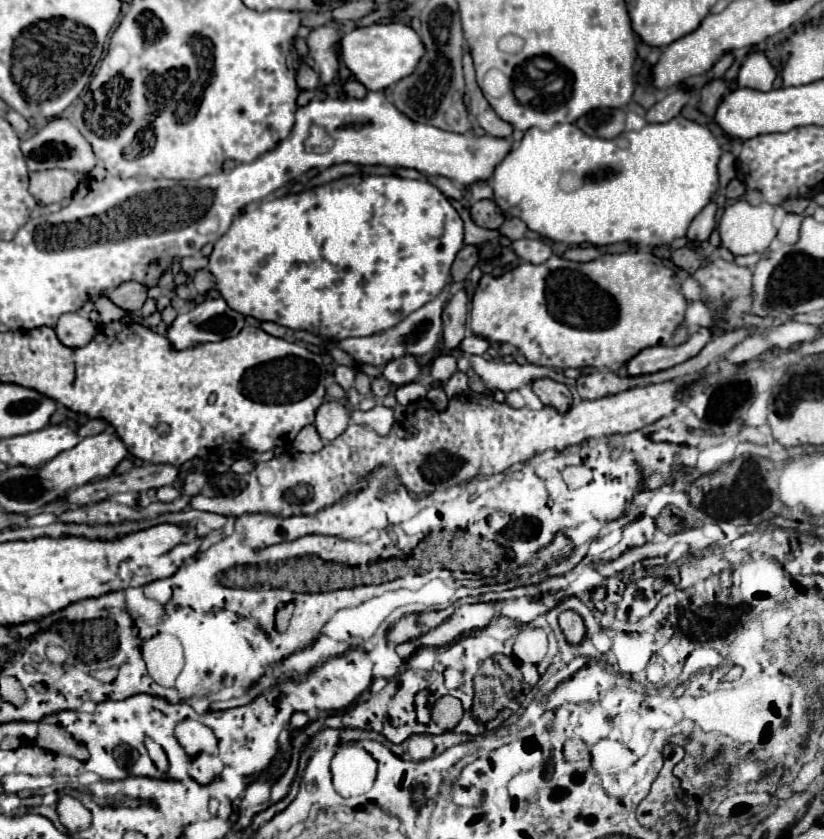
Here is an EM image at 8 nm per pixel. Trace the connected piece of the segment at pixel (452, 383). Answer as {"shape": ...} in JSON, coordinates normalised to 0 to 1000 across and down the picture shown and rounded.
{"shape":[[[553,442],[541,456],[539,456],[539,466],[544,471],[544,476],[551,476],[551,471],[558,471],[561,466],[568,466],[568,449],[561,442]]]}

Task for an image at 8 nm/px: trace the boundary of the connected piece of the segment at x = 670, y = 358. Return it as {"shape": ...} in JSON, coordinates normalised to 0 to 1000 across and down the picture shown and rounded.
{"shape":[[[850,390],[842,399],[835,402],[835,406],[830,411],[823,414],[789,414],[777,418],[769,428],[765,428],[760,433],[760,442],[762,447],[784,447],[784,445],[796,445],[796,442],[806,442],[813,440],[818,435],[825,435],[840,426],[845,426],[857,409],[864,404],[862,392]]]}

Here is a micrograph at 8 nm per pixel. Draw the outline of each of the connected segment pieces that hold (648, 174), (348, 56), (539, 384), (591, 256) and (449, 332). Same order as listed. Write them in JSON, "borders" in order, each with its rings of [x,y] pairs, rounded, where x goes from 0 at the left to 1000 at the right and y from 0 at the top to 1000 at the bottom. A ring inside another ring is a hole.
{"borders":[[[[828,137],[818,139],[811,147],[786,147],[782,154],[777,156],[757,156],[755,161],[750,161],[748,166],[728,166],[728,163],[716,163],[711,161],[706,154],[701,154],[694,147],[677,147],[665,156],[658,156],[653,151],[646,151],[636,159],[631,173],[619,180],[609,194],[604,194],[602,204],[600,204],[600,240],[602,244],[609,249],[609,254],[614,259],[629,259],[633,261],[641,273],[655,278],[663,285],[670,287],[680,287],[680,290],[689,290],[689,292],[706,292],[706,290],[716,290],[716,292],[740,292],[740,290],[750,290],[750,287],[767,287],[774,292],[774,297],[782,294],[801,294],[801,292],[813,292],[818,285],[830,282],[835,268],[840,266],[840,261],[862,242],[867,228],[871,225],[871,190],[876,185],[876,178],[869,168],[869,163],[862,159],[859,151],[837,144]]],[[[454,27],[449,32],[434,32],[427,35],[415,44],[415,61],[413,73],[430,87],[430,92],[447,106],[447,108],[464,108],[481,99],[483,94],[490,94],[502,85],[507,77],[507,70],[517,63],[517,56],[512,56],[512,44],[493,27]]],[[[653,452],[646,456],[646,464],[660,483],[672,485],[675,490],[687,490],[687,485],[692,485],[692,480],[694,480],[692,464],[670,452]]],[[[699,294],[699,297],[689,297],[684,302],[687,309],[692,311],[704,311],[704,313],[714,313],[728,306],[728,297],[726,294]]],[[[556,347],[546,361],[541,364],[539,373],[536,373],[536,380],[539,380],[539,411],[541,416],[556,416],[561,404],[563,404],[563,397],[568,392],[568,354],[561,347]]]]}

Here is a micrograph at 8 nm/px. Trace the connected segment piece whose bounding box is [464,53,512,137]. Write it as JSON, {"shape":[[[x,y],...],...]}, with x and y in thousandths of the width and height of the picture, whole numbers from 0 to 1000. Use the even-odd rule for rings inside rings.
{"shape":[[[563,66],[563,89],[566,89],[566,108],[570,113],[570,132],[583,147],[583,151],[597,161],[597,163],[619,163],[621,161],[621,149],[609,144],[602,132],[595,128],[595,123],[587,118],[583,104],[578,101],[578,89],[575,89],[575,77],[573,77],[573,66]]]}

